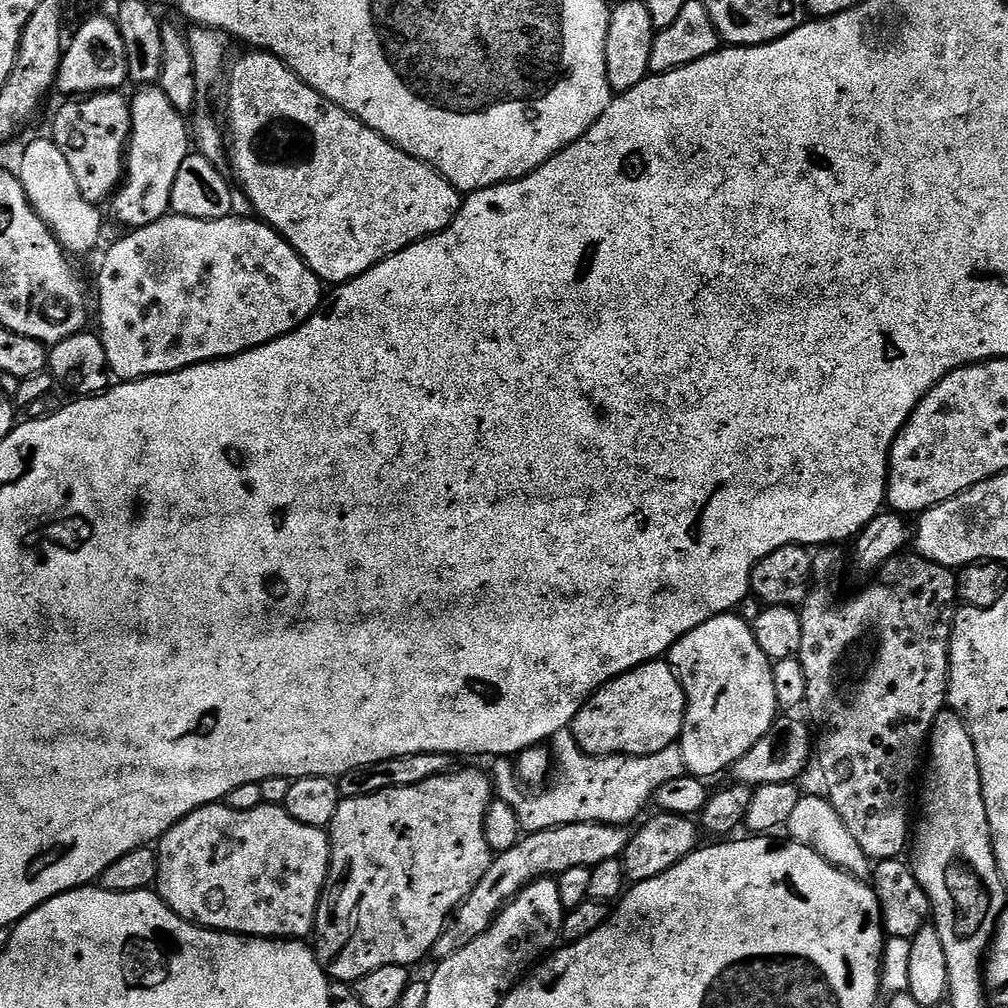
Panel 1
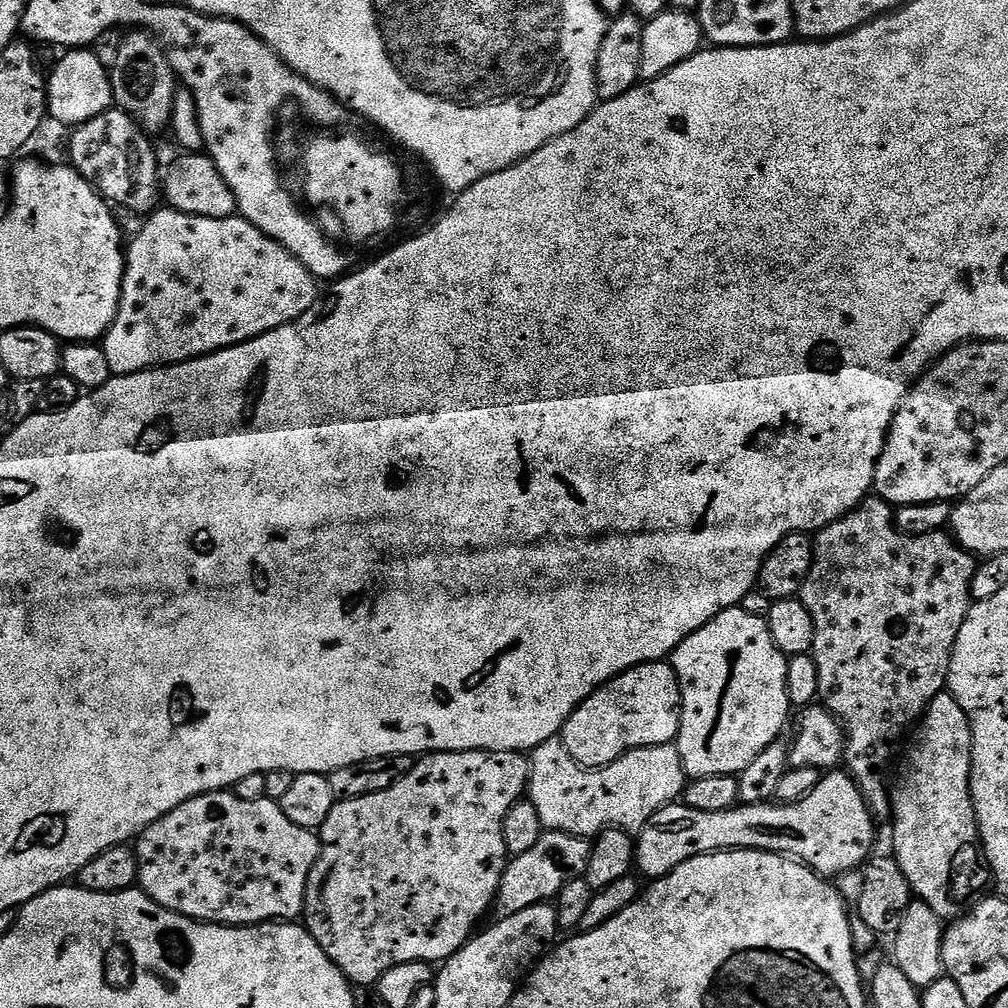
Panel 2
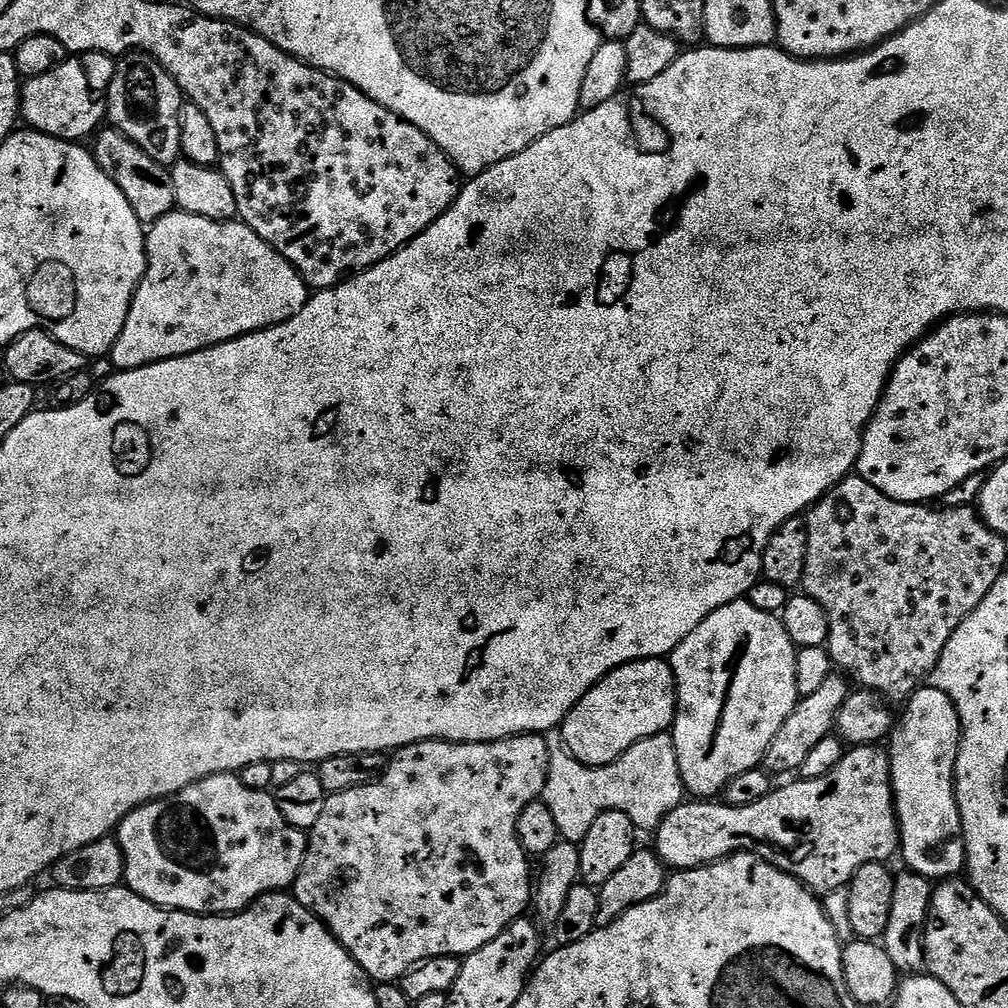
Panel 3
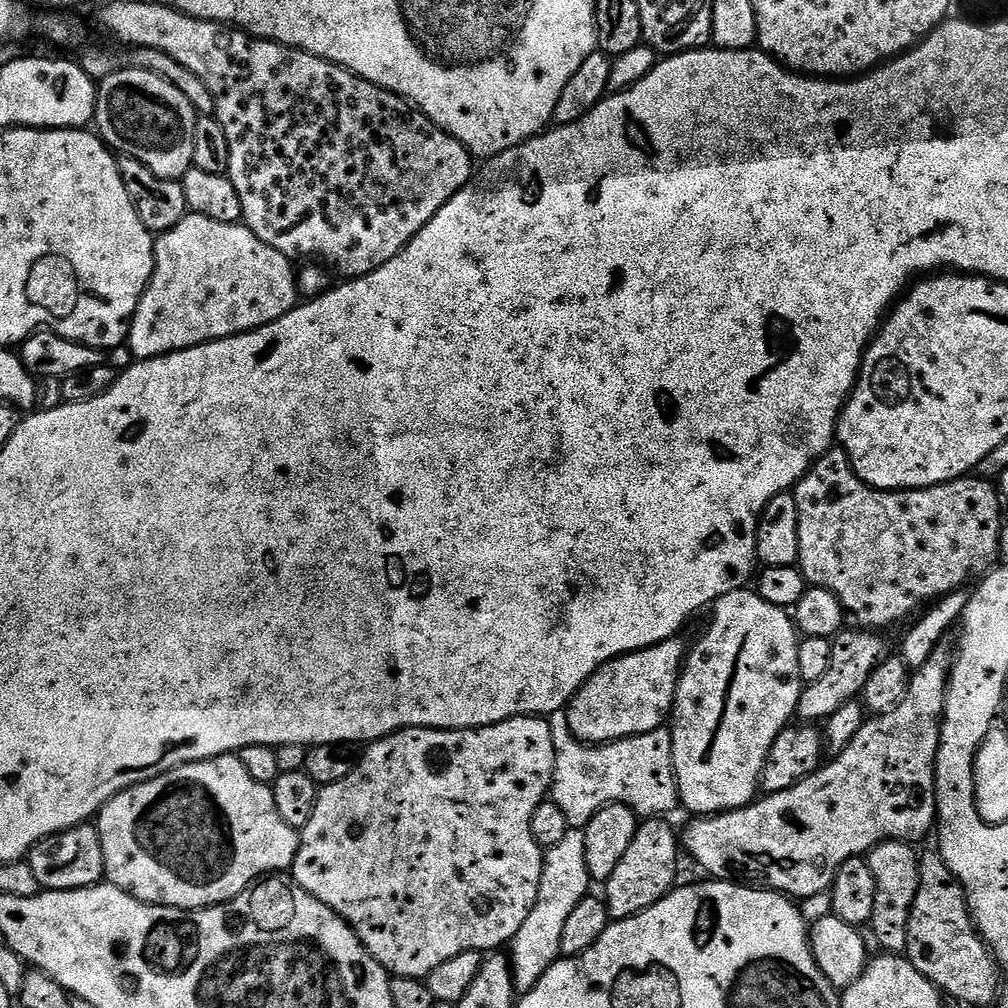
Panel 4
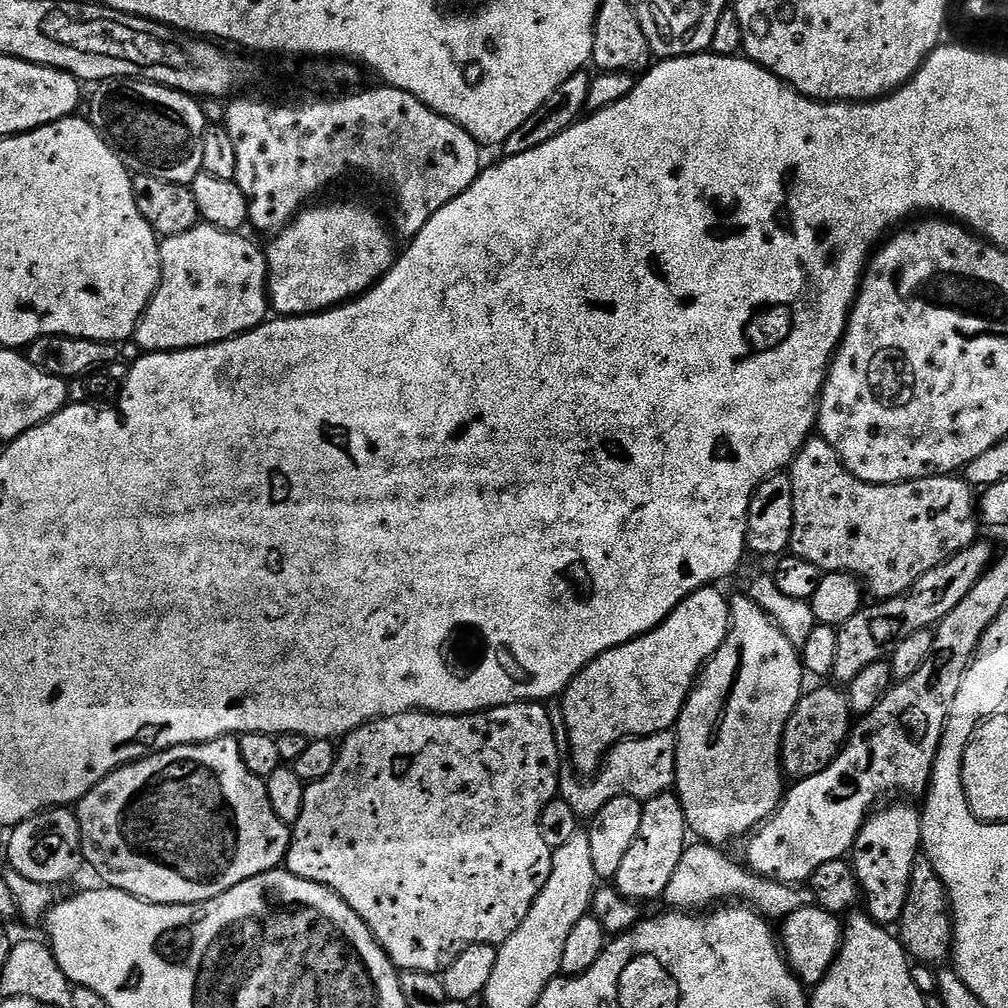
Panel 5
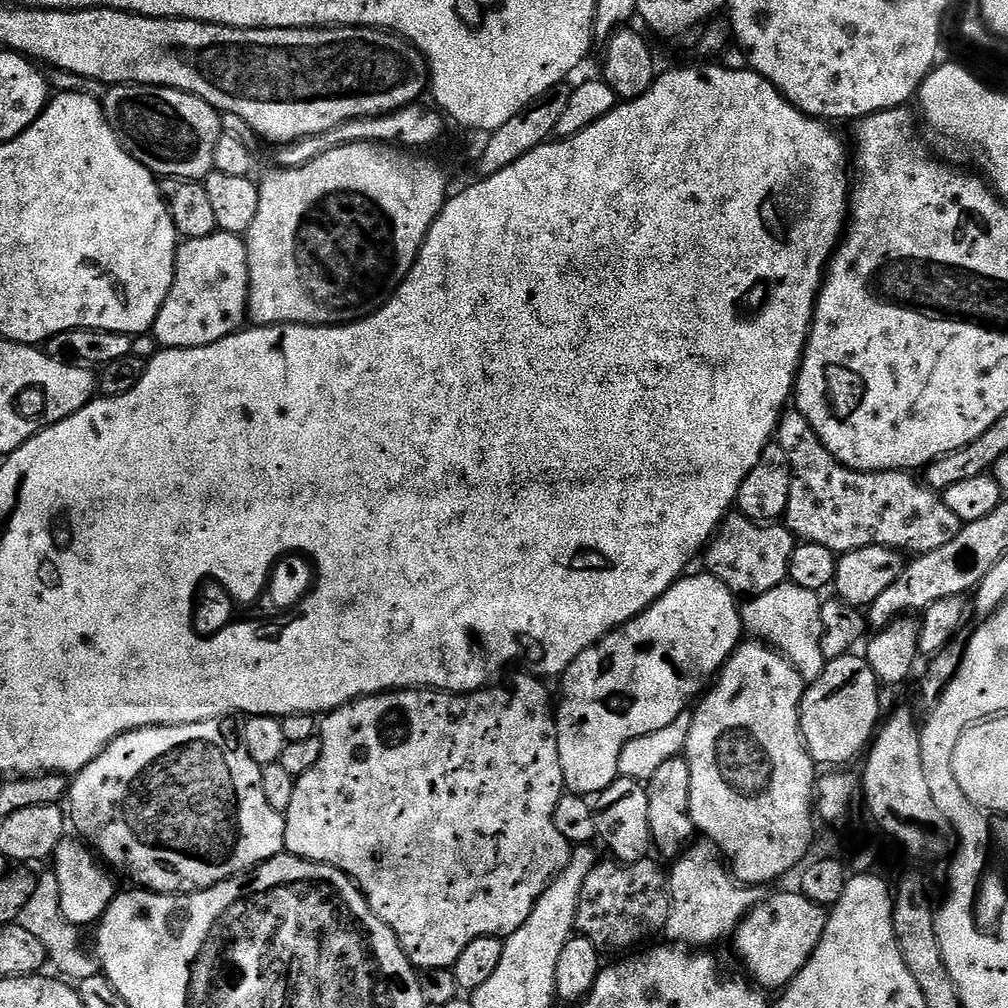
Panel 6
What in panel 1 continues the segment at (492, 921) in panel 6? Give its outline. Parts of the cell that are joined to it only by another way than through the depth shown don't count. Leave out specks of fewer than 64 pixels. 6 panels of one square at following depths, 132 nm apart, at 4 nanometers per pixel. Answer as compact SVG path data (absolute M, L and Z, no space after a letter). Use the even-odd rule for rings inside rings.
M472 768L453 770L445 776L428 778L426 782L420 782L418 786L402 786L394 790L382 790L378 794L370 794L362 798L341 799L338 806L338 814L334 814L334 822L330 825L330 839L332 841L332 857L328 867L328 877L324 883L324 889L318 902L318 914L314 929L314 951L317 960L324 967L324 971L336 982L355 982L362 979L366 974L374 970L382 970L382 966L402 964L413 966L424 955L431 953L436 947L438 938L443 934L446 921L459 908L461 902L468 897L482 882L486 870L492 864L494 853L486 842L486 830L484 819L486 812L494 799L494 785L489 773L475 772Z

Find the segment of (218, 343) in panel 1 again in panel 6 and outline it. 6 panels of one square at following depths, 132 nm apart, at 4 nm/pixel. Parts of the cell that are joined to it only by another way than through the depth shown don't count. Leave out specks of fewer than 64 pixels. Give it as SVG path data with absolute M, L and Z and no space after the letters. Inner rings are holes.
M216 231L210 238L184 240L176 249L174 286L158 310L151 335L161 349L205 348L227 336L235 336L245 327L248 314L248 246L241 237Z

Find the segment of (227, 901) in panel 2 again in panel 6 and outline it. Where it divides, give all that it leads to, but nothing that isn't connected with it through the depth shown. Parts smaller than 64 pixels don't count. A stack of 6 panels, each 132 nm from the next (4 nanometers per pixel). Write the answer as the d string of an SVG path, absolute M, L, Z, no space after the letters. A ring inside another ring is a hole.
M228 718L174 726L158 724L155 728L135 728L133 732L123 732L117 736L104 747L98 758L94 758L94 762L90 762L71 777L70 787L66 792L66 812L70 817L71 827L72 824L76 827L75 835L109 869L117 868L126 879L133 880L137 889L161 894L201 892L224 880L243 877L259 864L265 864L270 858L281 855L285 851L284 817L281 812L270 807L270 802L266 802L266 794L262 791L261 765L255 764L250 754L246 754L246 750L240 745L237 725L232 724L235 723Z

